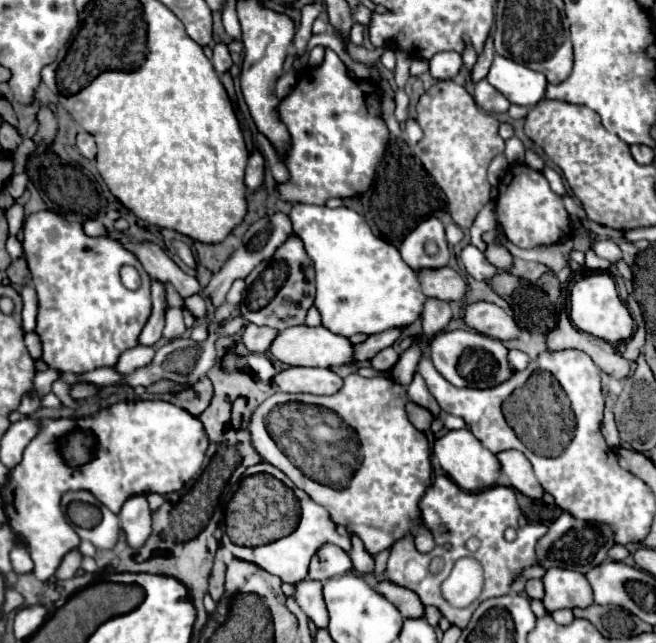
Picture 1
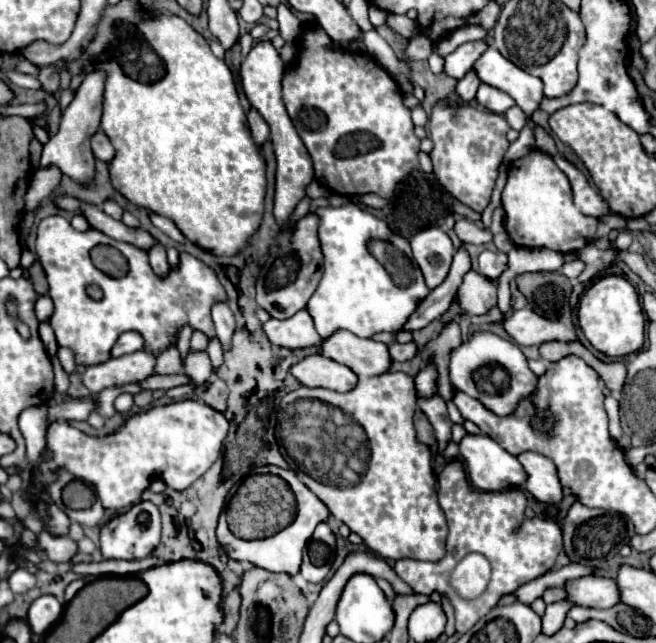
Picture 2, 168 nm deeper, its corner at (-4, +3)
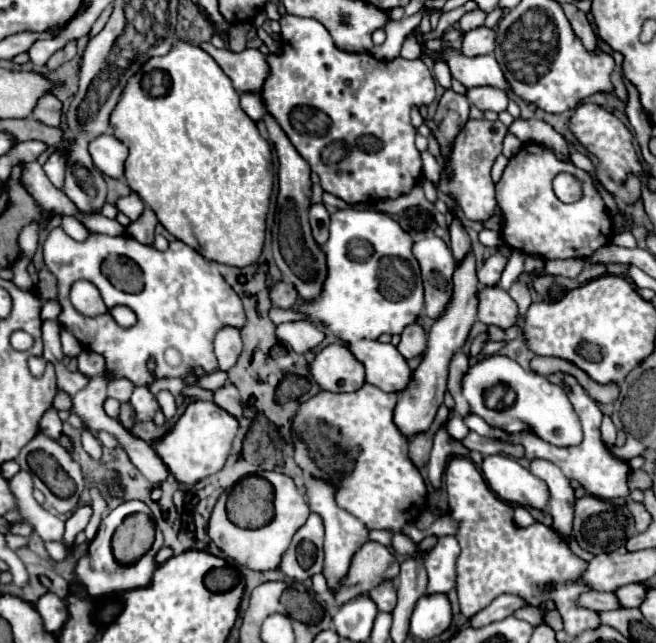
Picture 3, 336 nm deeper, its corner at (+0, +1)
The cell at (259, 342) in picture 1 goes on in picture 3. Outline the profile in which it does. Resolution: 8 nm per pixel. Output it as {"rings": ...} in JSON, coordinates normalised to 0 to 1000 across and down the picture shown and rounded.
{"rings":[[[448,498],[448,501],[424,504],[421,526],[427,532],[439,535],[448,547],[466,551],[466,547],[479,544],[494,529],[494,516],[466,498]]]}

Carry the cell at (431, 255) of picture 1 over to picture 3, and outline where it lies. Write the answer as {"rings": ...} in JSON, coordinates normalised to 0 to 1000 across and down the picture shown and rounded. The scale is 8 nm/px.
{"rings":[[[649,367],[637,373],[628,392],[643,420],[649,491],[668,495],[689,460],[689,426],[695,420],[695,407],[680,376],[668,367]]]}

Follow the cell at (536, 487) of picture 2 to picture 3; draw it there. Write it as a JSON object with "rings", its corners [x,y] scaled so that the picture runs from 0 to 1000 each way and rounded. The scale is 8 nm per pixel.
{"rings":[[[814,712],[808,715],[805,731],[832,750],[835,756],[835,796],[841,802],[841,821],[854,827],[854,834],[866,837],[872,824],[872,806],[875,806],[875,762],[869,756],[869,747],[857,737],[857,731],[835,719]]]}

